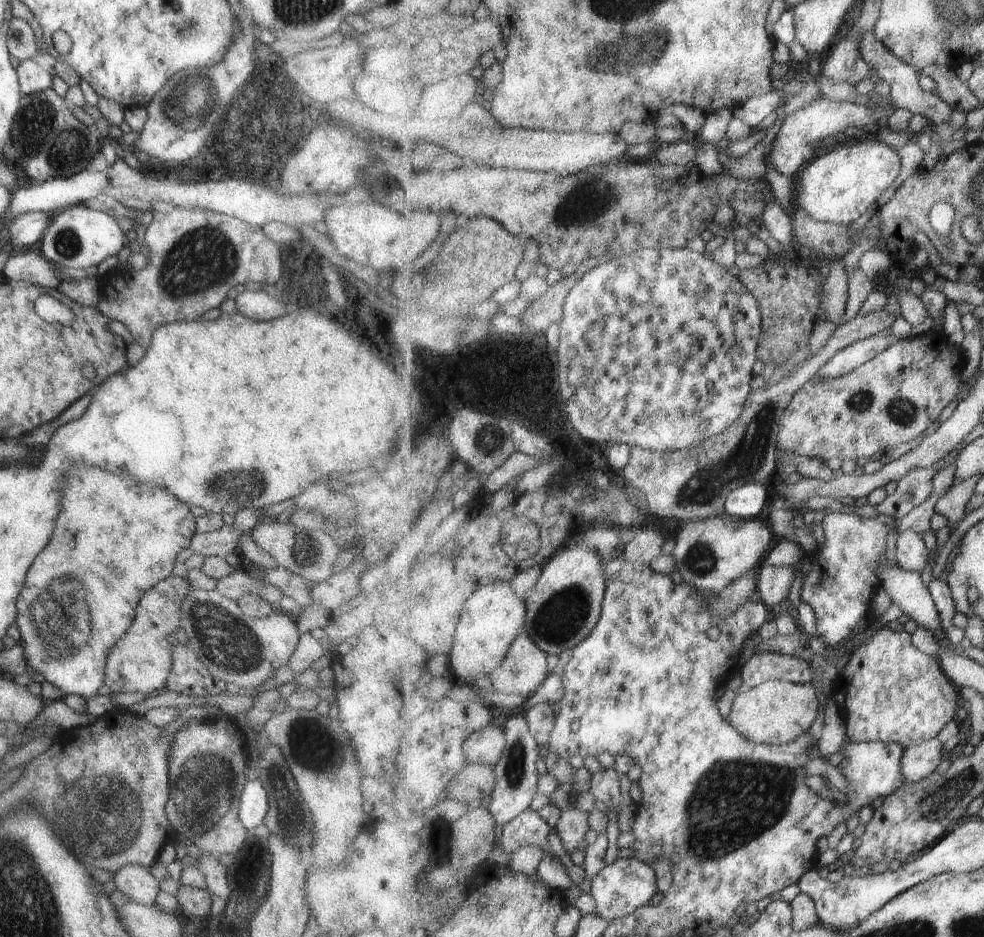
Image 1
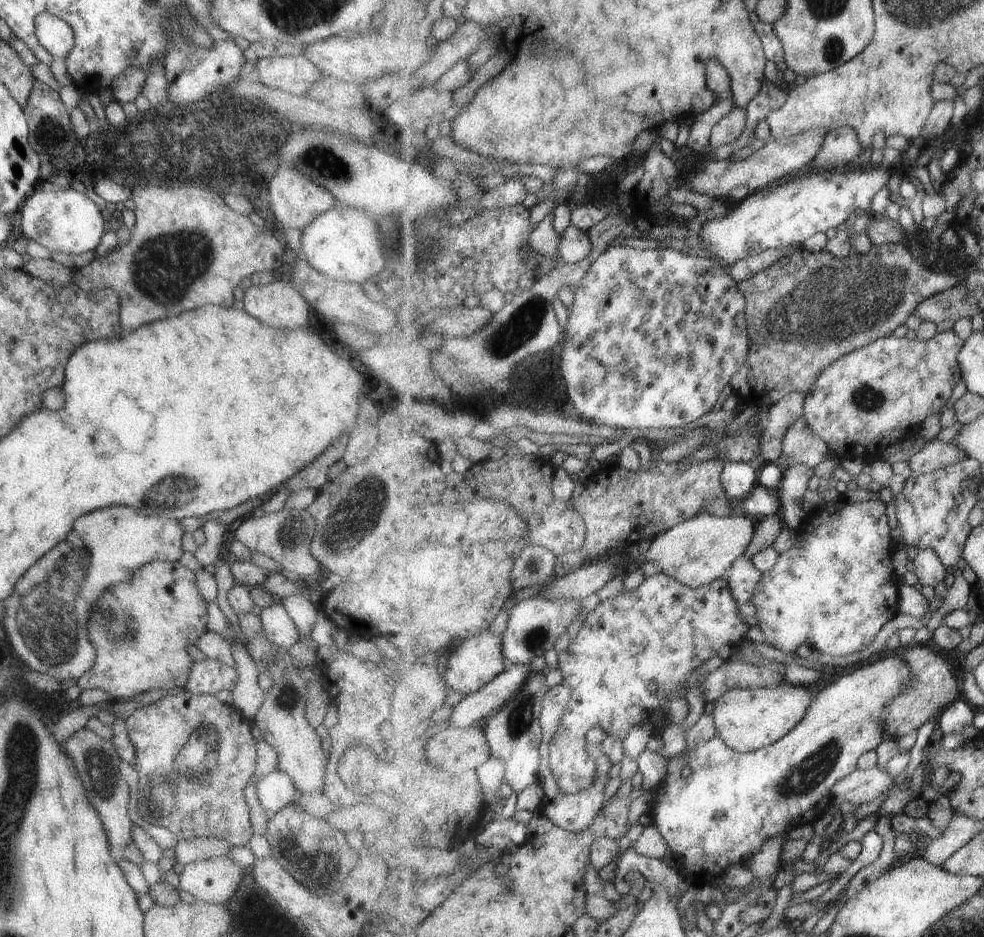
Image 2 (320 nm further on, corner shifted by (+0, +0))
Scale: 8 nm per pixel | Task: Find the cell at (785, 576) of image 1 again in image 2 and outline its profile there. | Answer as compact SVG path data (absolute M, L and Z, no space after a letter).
M743 555L737 558L730 571L723 577L734 592L739 605L747 604L755 596L755 588L763 580L763 572L760 572L752 560Z

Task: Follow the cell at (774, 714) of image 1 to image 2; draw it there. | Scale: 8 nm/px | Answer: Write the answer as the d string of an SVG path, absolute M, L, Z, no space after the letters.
M784 681L774 688L729 690L714 704L712 716L718 736L723 738L732 750L741 753L757 751L776 744L807 716L809 706L812 706L816 696L805 687L807 686L795 686Z

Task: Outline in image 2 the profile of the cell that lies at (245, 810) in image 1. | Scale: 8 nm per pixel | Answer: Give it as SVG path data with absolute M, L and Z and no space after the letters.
M275 770L259 777L256 789L257 801L268 816L273 816L275 812L298 799L290 777L282 771Z

